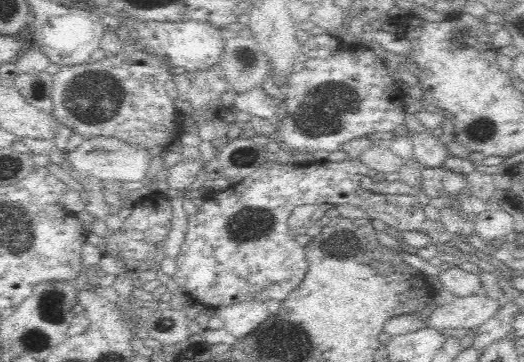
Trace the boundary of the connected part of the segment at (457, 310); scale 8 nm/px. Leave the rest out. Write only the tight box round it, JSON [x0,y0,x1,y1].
[425,293,498,332]

